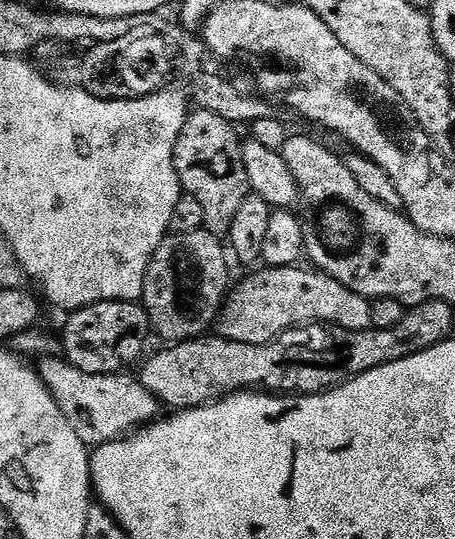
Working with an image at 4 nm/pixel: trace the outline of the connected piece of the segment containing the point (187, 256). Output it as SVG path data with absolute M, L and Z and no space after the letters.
M206 229L188 235L175 235L159 246L157 253L151 258L147 270L147 280L143 282L143 298L141 305L151 318L152 332L167 339L168 344L183 343L187 339L200 338L212 330L218 320L220 311L232 286L231 271L227 268L229 251L224 240L217 235L211 235Z

